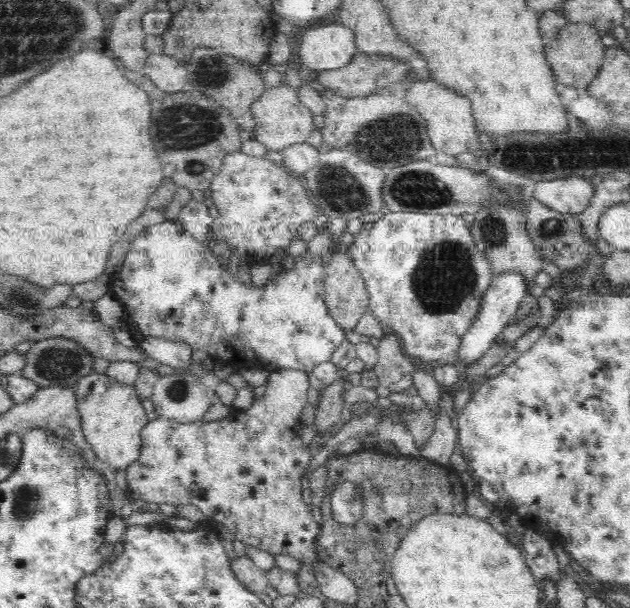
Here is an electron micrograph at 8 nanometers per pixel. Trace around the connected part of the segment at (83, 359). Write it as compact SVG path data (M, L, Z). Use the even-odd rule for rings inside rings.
M61 337L36 341L24 356L26 359L22 374L36 382L39 388L64 386L74 388L80 378L94 372L92 356L78 342Z

